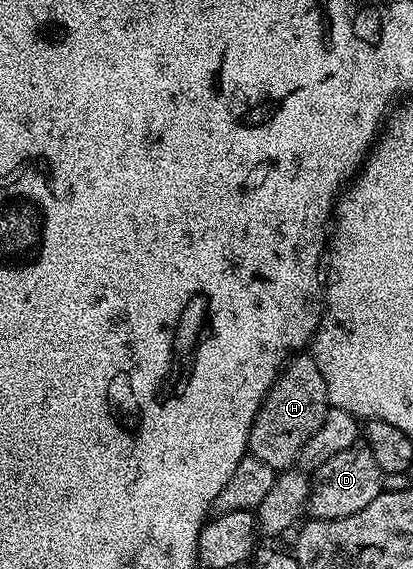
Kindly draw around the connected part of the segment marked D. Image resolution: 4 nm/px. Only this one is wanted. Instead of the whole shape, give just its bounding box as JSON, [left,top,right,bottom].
[306,444,385,520]

